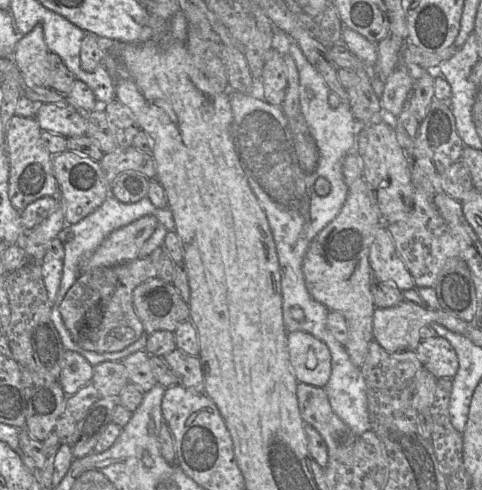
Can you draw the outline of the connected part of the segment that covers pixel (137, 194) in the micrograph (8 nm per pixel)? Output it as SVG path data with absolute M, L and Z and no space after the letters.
M134 170L121 172L110 186L110 195L123 203L135 203L147 197L150 179Z

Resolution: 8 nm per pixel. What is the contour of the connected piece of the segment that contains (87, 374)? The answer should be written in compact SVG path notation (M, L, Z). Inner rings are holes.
M66 351L58 381L68 396L92 382L94 366L82 355Z

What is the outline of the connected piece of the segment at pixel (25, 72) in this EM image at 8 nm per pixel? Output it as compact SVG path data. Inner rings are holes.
M41 25L19 37L12 59L29 86L67 95L76 80L60 56L48 49Z

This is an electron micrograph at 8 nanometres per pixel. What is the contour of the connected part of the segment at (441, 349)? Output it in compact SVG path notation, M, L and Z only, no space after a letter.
M440 336L422 340L415 350L423 367L436 379L452 379L459 368L457 354L451 344Z

